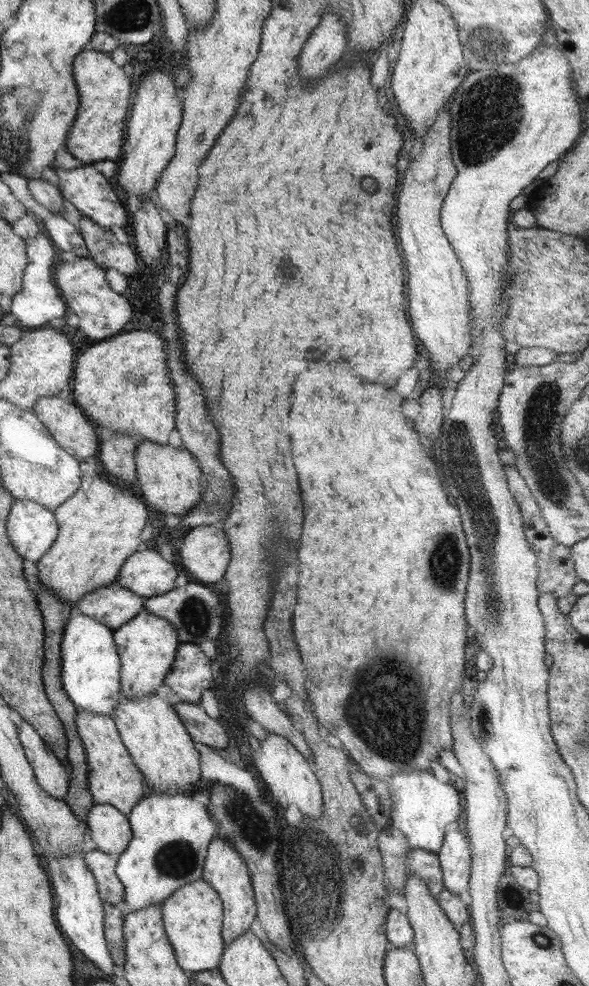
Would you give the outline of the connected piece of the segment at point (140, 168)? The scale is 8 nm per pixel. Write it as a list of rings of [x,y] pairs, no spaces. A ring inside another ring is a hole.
[[[153,70],[140,80],[136,88],[134,104],[130,108],[125,128],[122,154],[117,164],[118,170],[113,179],[123,199],[130,193],[138,199],[140,195],[150,196],[152,188],[156,188],[160,175],[174,156],[175,140],[183,119],[183,103],[176,95],[179,84],[180,80],[172,79],[167,70]]]

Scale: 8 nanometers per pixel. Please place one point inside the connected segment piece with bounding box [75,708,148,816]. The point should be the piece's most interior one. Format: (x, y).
(113, 778)

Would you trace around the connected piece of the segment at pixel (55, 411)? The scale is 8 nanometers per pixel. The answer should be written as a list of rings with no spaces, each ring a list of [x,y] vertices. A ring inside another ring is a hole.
[[[69,391],[54,396],[45,396],[36,401],[33,406],[34,413],[52,437],[68,454],[74,456],[80,462],[91,459],[98,452],[98,433],[96,425],[84,414],[84,411],[74,403],[74,397]]]

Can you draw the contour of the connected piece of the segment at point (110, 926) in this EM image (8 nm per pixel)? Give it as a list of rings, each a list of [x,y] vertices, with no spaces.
[[[108,902],[104,904],[104,934],[108,950],[112,961],[120,967],[125,964],[124,915],[121,906]]]

